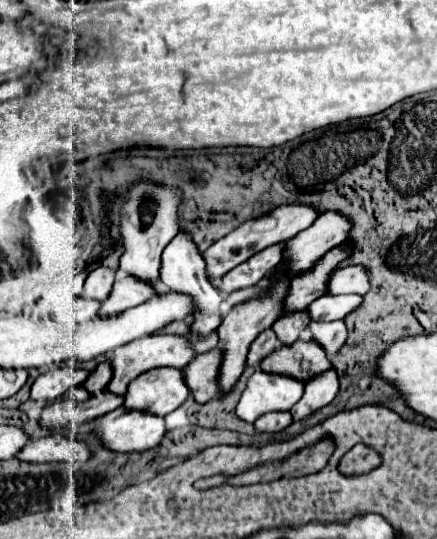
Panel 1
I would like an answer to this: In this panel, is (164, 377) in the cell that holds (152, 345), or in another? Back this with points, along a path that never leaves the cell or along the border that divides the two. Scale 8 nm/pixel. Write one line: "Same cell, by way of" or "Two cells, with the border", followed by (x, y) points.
Two cells, with the border (124, 395), (128, 385), (143, 372), (160, 367), (183, 369)

